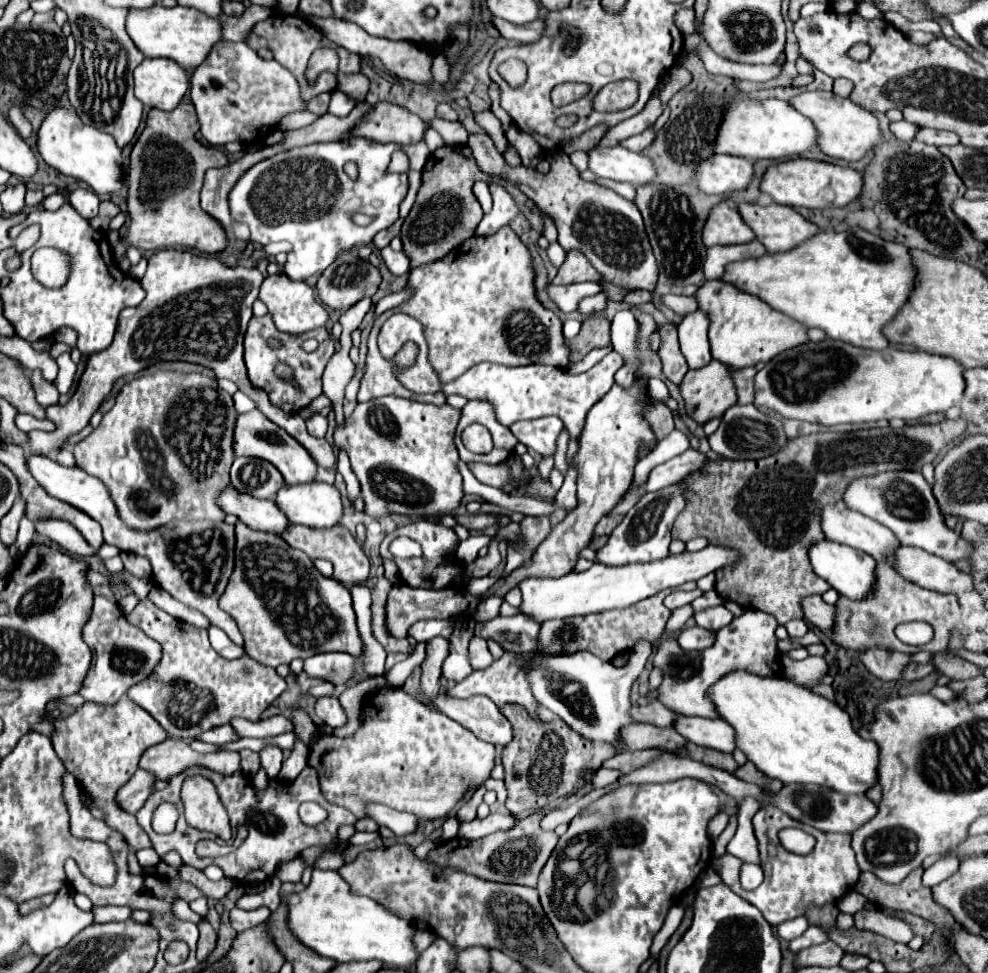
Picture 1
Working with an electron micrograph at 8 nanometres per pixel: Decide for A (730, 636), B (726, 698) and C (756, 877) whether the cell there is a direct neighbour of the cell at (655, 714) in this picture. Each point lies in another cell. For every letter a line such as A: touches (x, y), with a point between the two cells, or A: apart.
A: touches (667, 707)
B: apart
C: apart

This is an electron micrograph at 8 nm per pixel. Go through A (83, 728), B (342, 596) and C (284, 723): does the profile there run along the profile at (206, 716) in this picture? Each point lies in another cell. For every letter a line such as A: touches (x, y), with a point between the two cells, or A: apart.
A: touches (148, 713)
B: touches (259, 663)
C: touches (245, 719)

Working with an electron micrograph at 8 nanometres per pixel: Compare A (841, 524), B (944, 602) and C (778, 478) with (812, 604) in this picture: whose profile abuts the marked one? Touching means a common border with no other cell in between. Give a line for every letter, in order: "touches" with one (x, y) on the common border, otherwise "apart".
A: apart
B: touches (832, 620)
C: touches (802, 599)

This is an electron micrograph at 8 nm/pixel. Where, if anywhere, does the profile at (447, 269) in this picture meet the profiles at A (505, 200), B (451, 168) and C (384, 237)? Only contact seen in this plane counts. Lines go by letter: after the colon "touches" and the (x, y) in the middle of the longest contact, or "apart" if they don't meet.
A: touches (491, 233)
B: touches (444, 256)
C: apart

